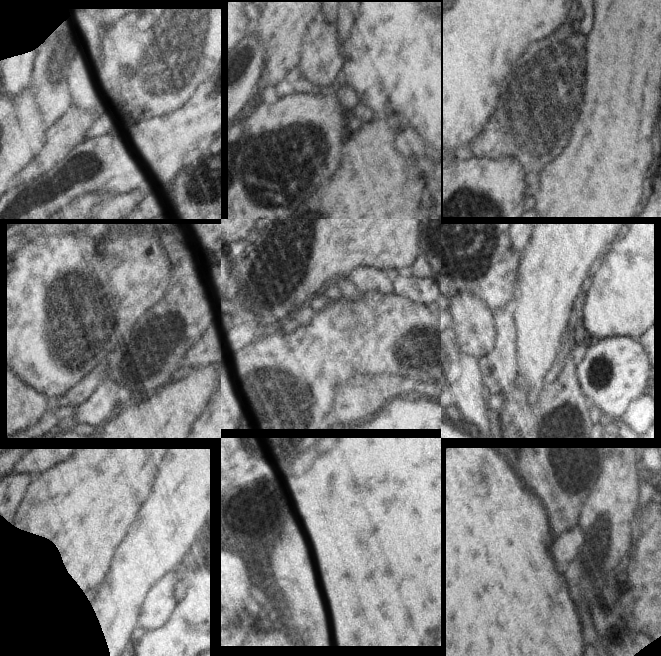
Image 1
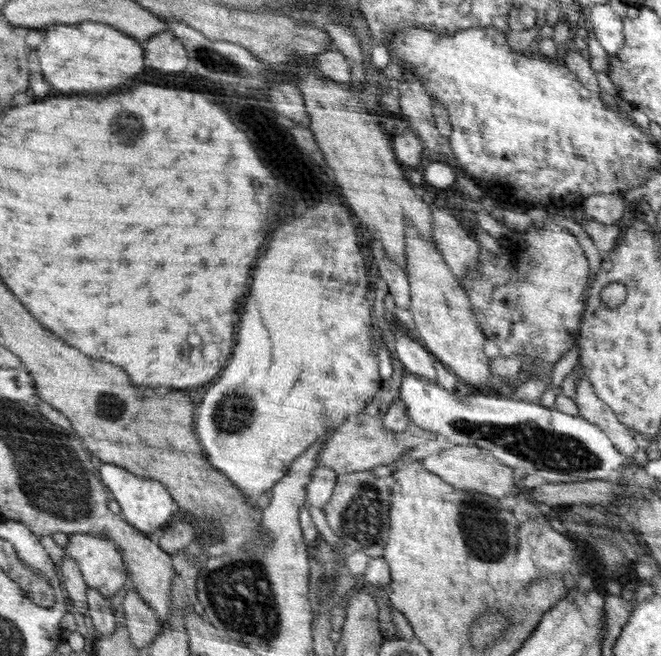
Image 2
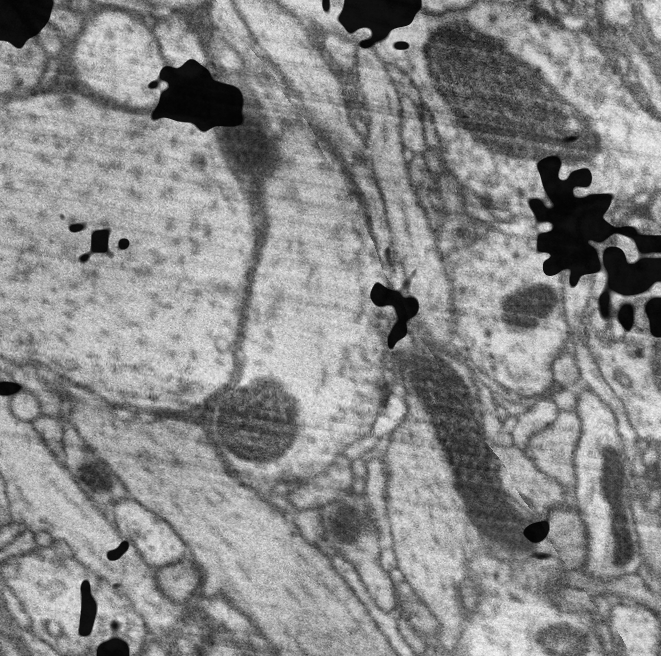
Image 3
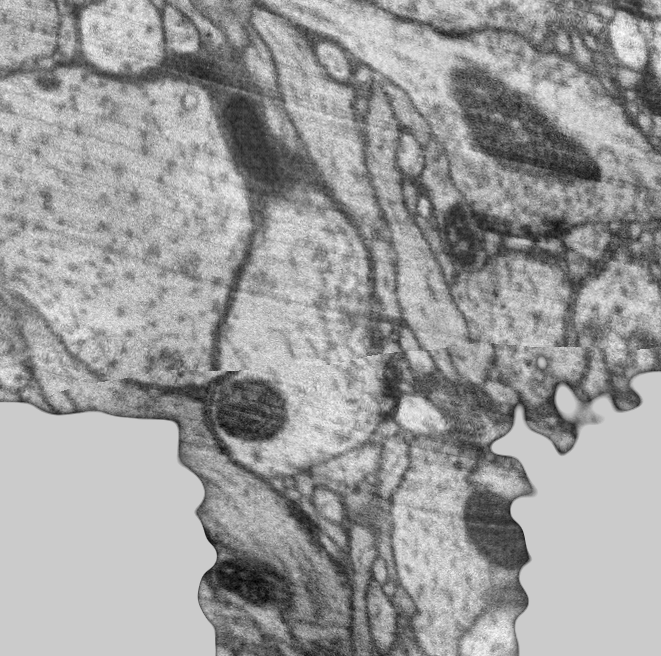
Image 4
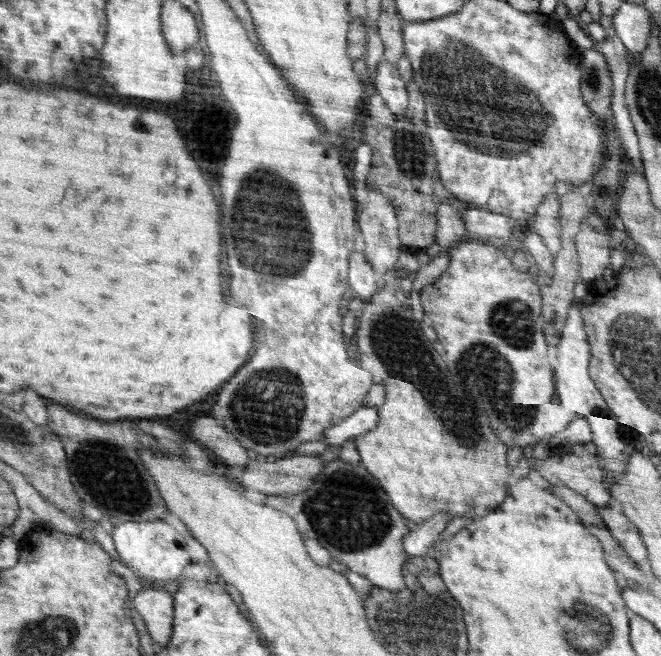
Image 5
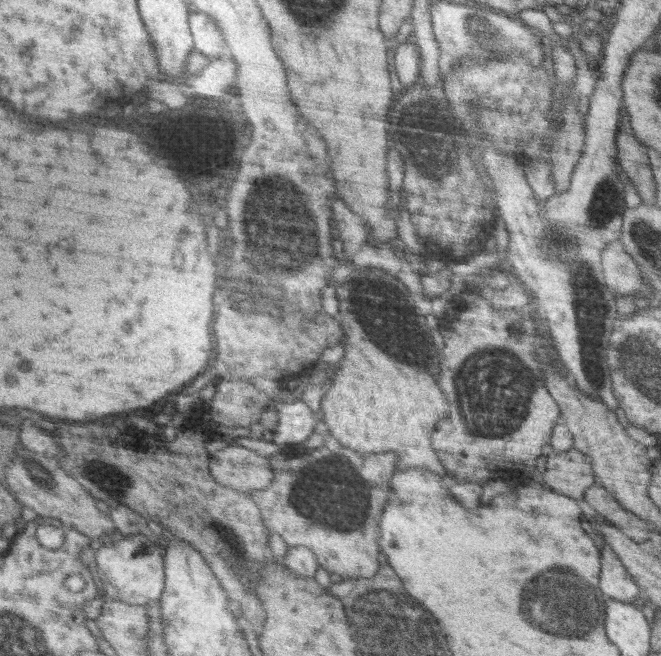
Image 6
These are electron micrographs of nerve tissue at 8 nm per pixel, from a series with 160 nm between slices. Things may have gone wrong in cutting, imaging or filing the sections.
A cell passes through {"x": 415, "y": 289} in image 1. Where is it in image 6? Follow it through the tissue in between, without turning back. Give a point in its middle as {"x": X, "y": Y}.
{"x": 296, "y": 421}

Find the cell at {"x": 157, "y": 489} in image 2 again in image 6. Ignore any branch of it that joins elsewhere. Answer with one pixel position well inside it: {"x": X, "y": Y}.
{"x": 132, "y": 571}

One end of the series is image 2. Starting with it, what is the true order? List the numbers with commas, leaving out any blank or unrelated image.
2, 4, 3, 5, 1, 6

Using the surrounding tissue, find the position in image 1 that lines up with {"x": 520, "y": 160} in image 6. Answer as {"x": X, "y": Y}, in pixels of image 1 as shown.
{"x": 107, "y": 260}

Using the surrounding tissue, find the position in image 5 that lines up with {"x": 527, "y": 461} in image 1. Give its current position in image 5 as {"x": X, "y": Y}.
{"x": 133, "y": 437}

